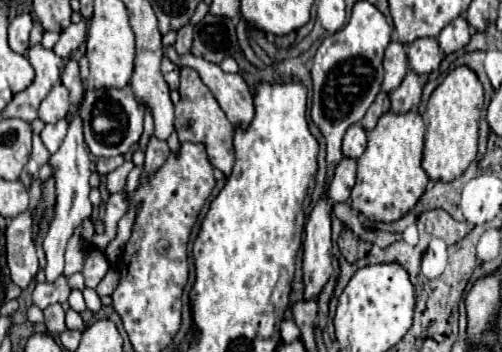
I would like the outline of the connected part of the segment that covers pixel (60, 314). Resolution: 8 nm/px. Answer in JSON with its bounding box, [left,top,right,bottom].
[44,304,66,334]

